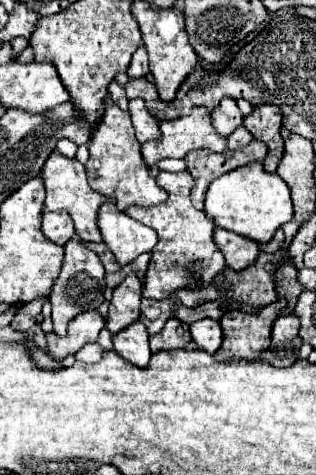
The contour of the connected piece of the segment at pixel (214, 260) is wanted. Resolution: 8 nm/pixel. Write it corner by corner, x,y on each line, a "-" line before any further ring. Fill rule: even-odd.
185,170
159,172
157,182
169,192
167,202
151,208
131,206
127,214
133,220
139,220
141,224
157,230
159,234
159,242
151,252
151,262
145,274
143,296
153,300
165,300
179,288
205,288
213,280
213,276
223,272
225,260
213,242
213,230
215,230
213,220
205,212
195,210
189,200
189,192
193,188
193,180
189,186
189,174

